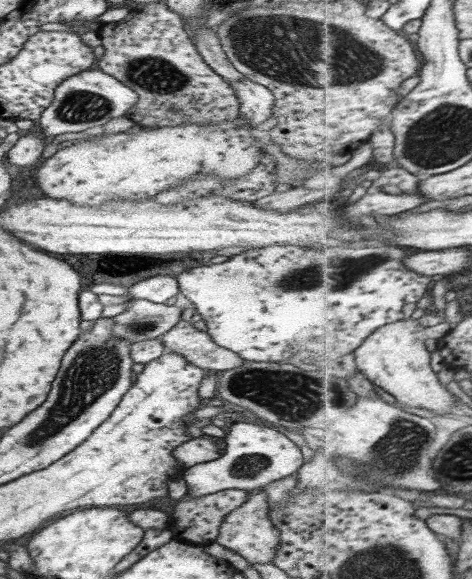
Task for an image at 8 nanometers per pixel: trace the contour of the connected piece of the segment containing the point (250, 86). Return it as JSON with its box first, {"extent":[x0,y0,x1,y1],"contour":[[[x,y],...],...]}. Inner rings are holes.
{"extent":[230,78,274,127],"contour":[[[246,78],[233,83],[230,87],[239,102],[238,111],[241,117],[245,118],[251,127],[269,119],[274,97],[266,87]]]}

